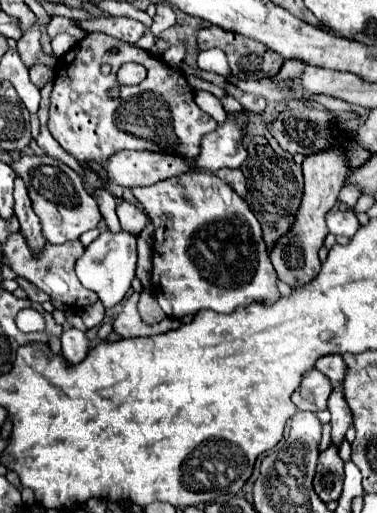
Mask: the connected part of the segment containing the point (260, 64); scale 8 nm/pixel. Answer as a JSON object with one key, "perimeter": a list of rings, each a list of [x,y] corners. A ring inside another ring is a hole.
{"perimeter":[[[220,26],[204,28],[196,38],[202,50],[220,48],[228,58],[232,74],[242,80],[270,78],[270,74],[276,74],[284,64],[284,58],[278,52],[266,48],[262,42],[226,32]]]}

